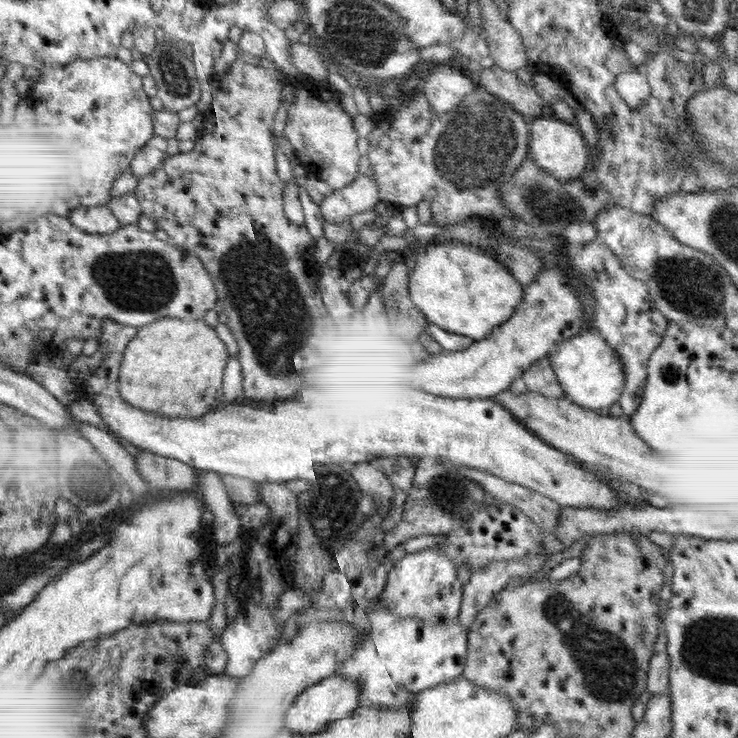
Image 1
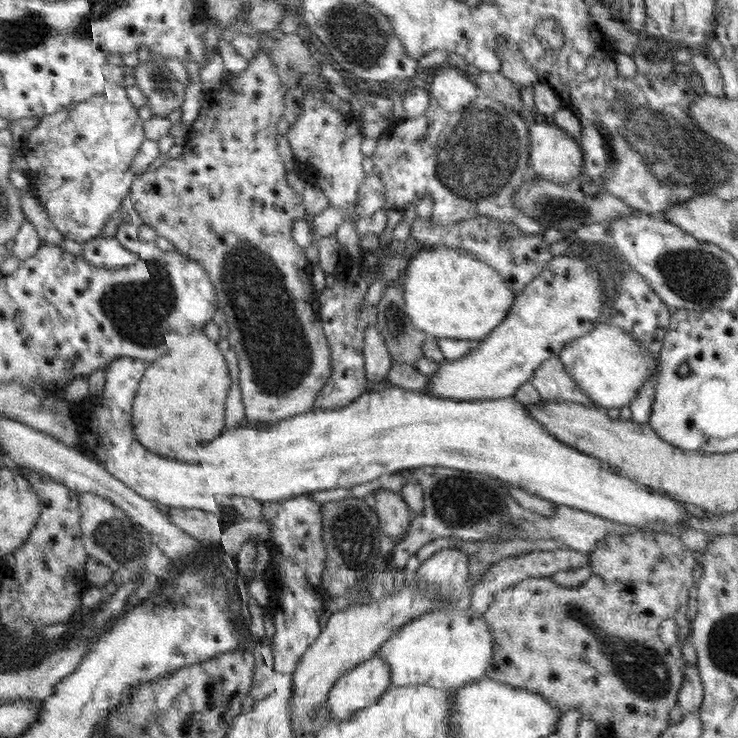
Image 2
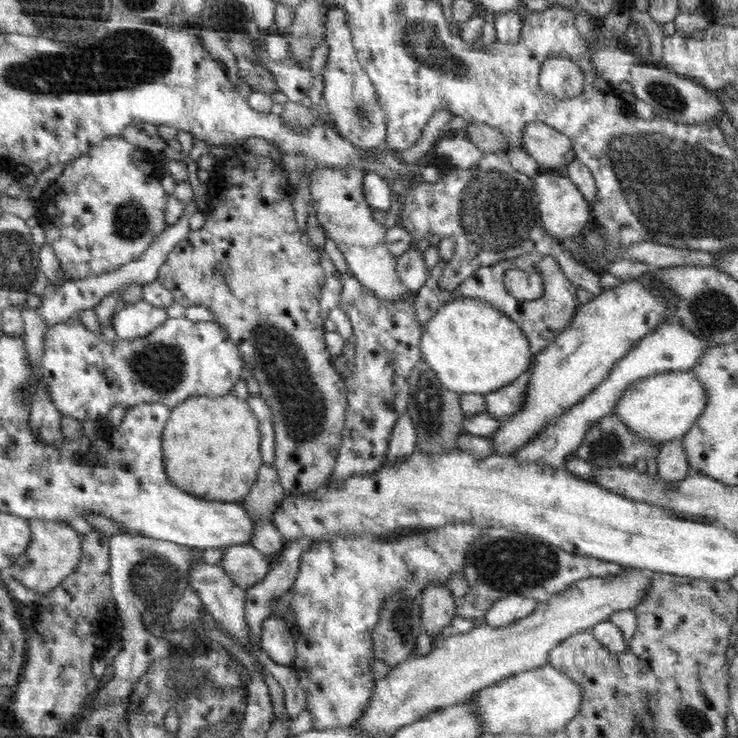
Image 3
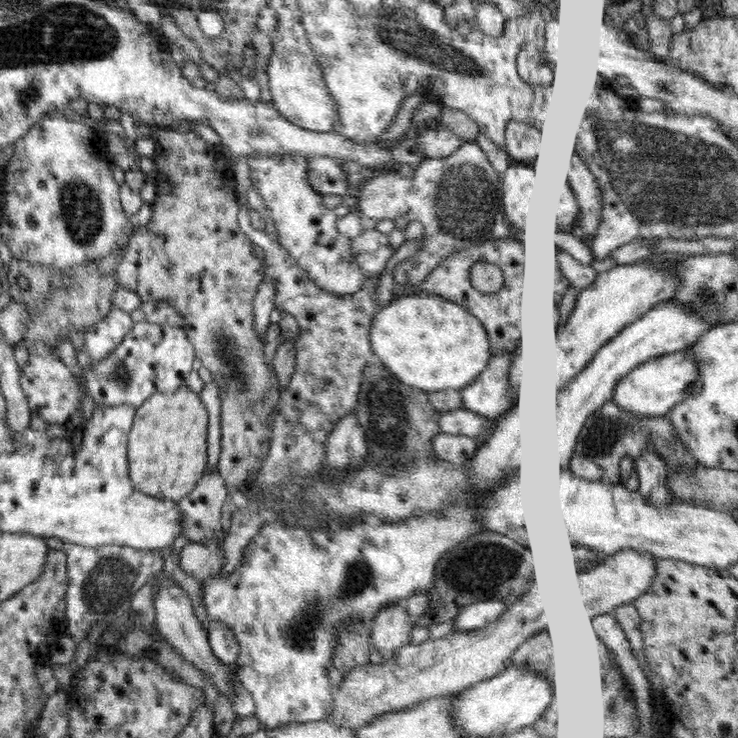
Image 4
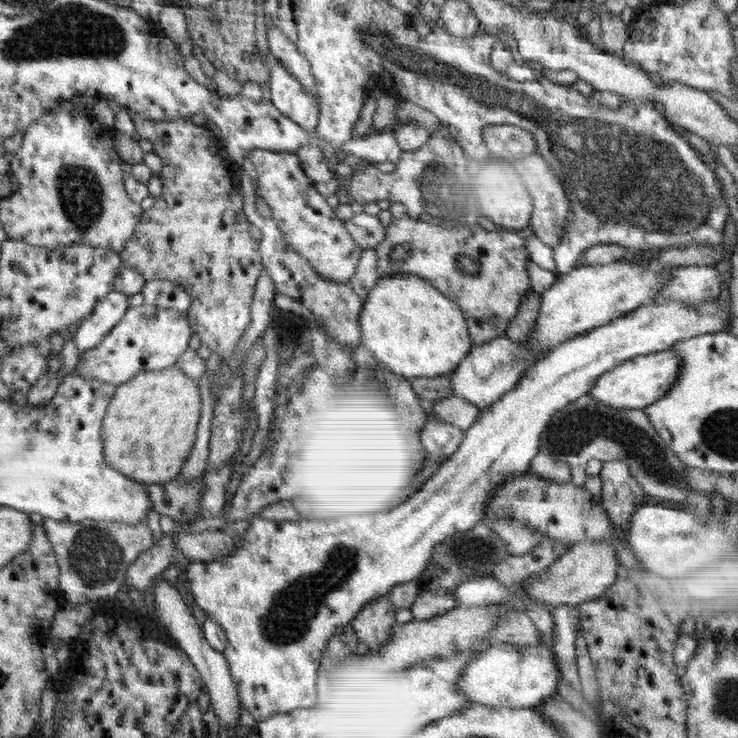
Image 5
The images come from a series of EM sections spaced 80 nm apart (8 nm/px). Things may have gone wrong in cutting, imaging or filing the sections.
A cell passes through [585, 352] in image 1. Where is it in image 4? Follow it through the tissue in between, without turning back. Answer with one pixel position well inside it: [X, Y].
[652, 389]

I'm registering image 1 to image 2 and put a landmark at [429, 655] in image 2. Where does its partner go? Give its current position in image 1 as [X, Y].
[412, 653]

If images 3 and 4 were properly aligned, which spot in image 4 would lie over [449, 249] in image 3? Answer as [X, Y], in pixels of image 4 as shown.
[411, 240]

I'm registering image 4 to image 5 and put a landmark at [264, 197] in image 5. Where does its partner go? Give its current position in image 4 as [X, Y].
[262, 209]

